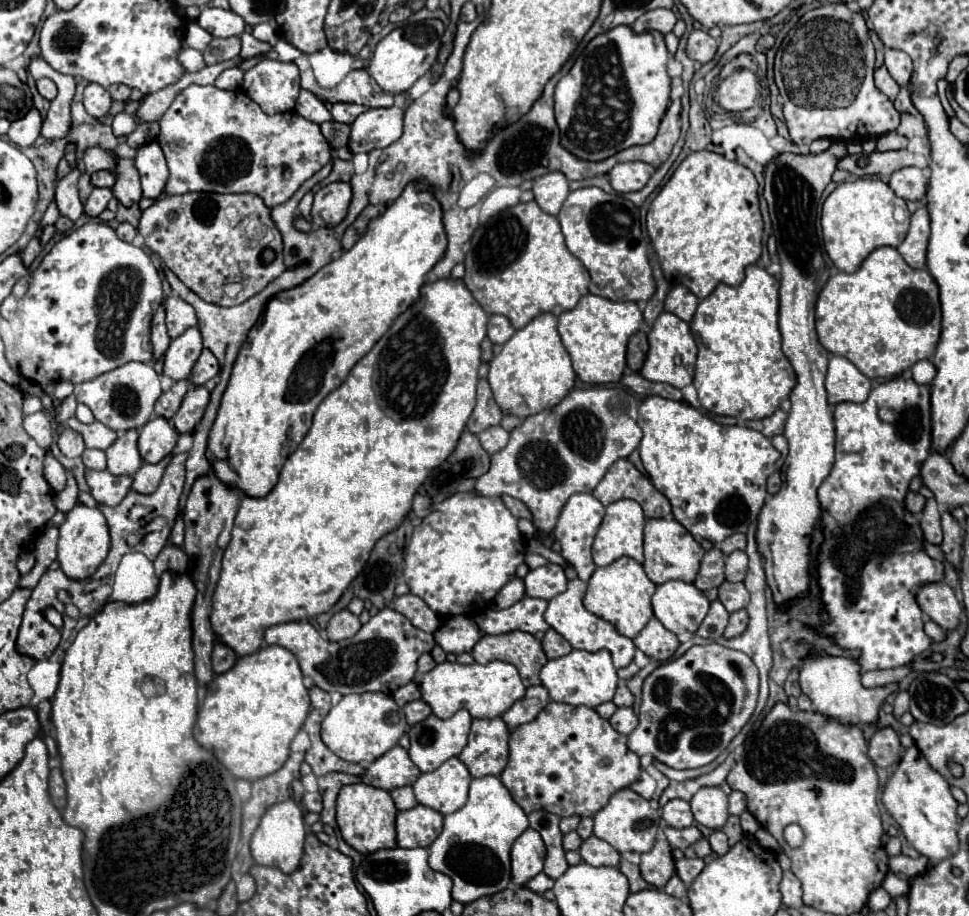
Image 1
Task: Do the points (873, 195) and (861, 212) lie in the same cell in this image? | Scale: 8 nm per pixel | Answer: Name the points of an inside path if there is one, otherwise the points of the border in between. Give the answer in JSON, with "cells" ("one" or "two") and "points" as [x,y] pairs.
{"cells":"one","points":[[864,199]]}

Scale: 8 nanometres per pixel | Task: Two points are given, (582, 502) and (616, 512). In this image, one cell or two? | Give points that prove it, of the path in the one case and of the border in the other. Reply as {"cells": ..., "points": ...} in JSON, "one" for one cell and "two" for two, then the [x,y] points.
{"cells":"two","points":[[596,566],[592,558],[592,548],[595,540],[595,535],[597,534],[597,531],[601,526],[603,517],[605,516],[606,506]]}

